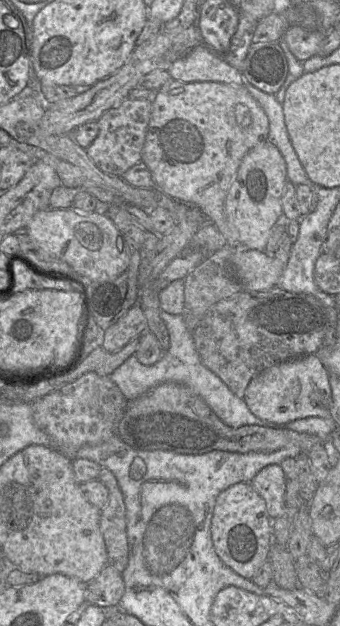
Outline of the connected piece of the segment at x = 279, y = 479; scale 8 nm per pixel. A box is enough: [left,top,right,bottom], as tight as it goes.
[252,464,286,520]

